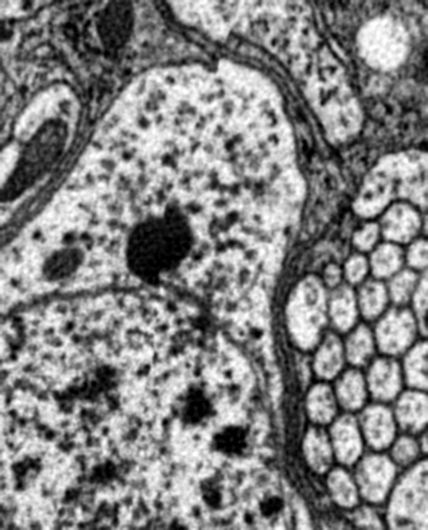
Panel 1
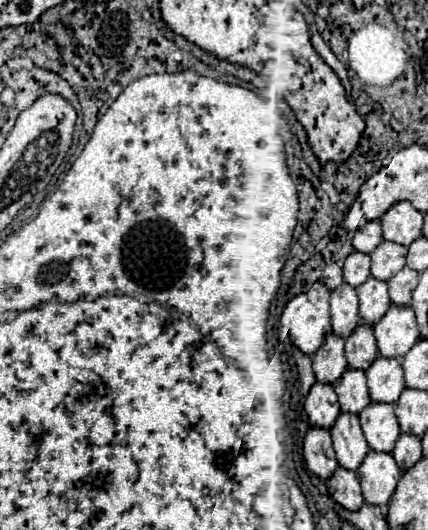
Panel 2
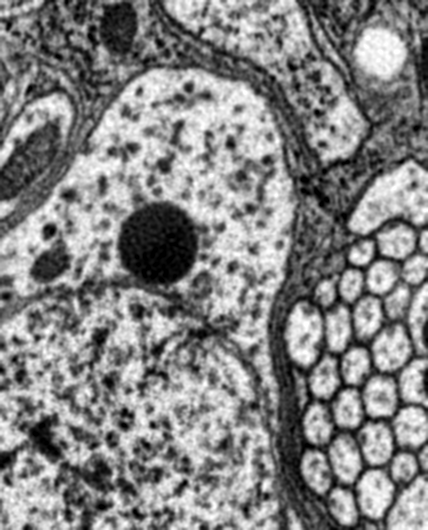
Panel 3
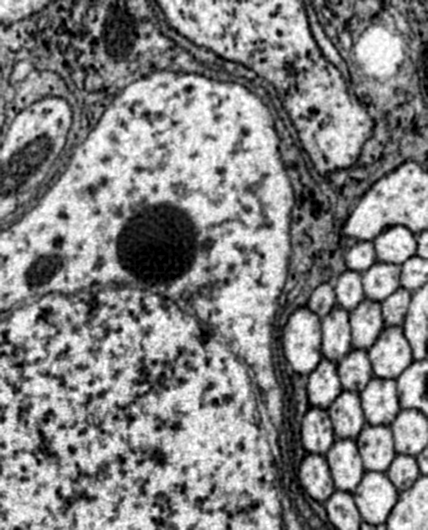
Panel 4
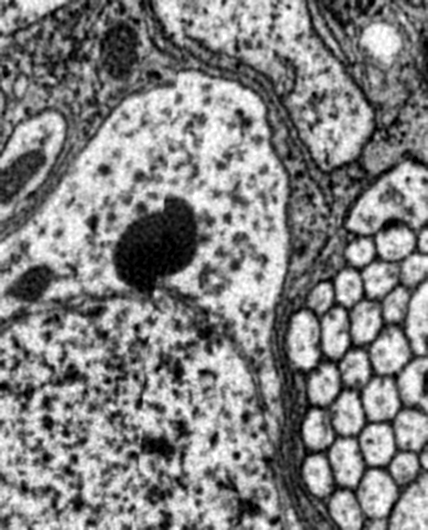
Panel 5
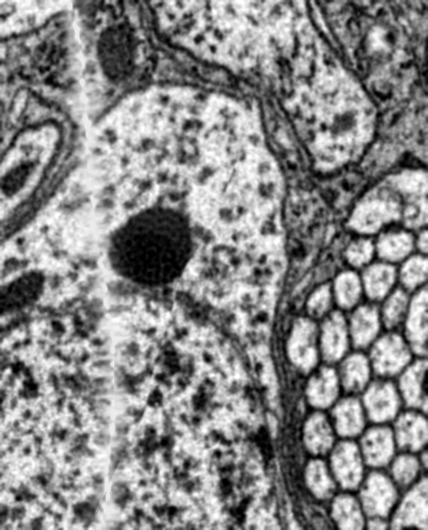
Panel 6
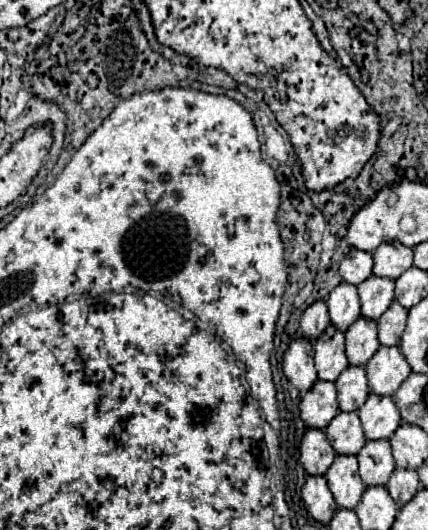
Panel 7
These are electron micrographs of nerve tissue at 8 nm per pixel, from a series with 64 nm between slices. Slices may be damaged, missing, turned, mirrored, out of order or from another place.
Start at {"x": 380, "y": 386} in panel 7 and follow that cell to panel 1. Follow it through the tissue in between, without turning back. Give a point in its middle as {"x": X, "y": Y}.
{"x": 395, "y": 332}

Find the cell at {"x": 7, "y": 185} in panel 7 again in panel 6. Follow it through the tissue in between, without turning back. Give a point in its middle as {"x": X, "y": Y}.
{"x": 22, "y": 170}

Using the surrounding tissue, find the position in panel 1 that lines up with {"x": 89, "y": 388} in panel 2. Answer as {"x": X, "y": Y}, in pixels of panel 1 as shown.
{"x": 91, "y": 384}

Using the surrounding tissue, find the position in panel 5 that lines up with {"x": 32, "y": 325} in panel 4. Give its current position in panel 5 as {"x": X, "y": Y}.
{"x": 31, "y": 333}

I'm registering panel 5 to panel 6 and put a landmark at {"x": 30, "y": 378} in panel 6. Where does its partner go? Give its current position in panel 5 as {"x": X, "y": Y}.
{"x": 31, "y": 375}

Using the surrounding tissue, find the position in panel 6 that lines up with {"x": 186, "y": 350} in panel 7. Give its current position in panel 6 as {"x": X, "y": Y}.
{"x": 188, "y": 339}

